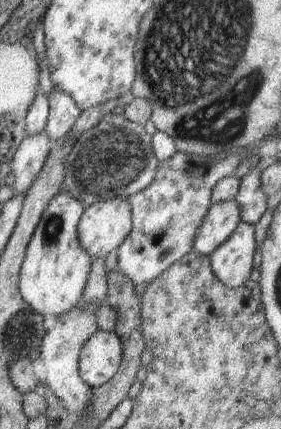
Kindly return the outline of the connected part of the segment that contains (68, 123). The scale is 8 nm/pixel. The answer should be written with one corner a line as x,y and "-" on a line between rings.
55,86
49,95
48,104
48,119
44,130
47,138
53,144
59,138
63,138
65,134
69,134
75,121
79,118
81,110
67,92
63,92

